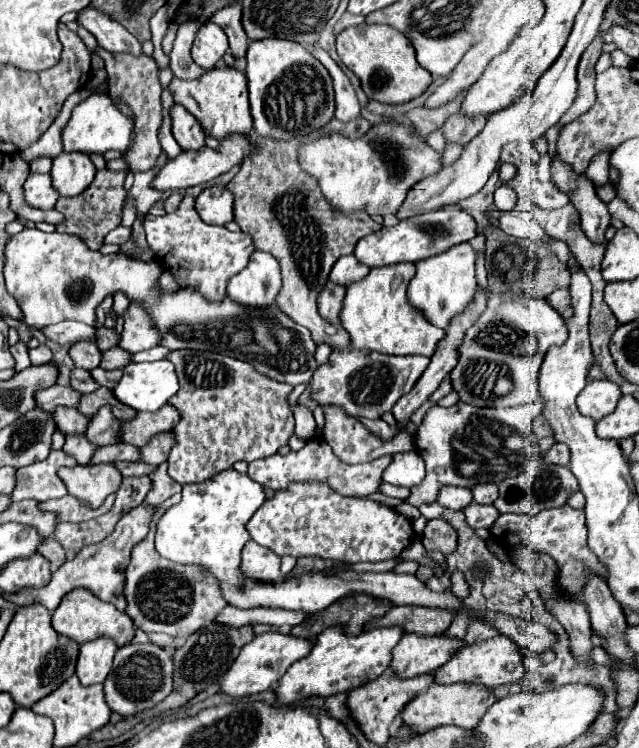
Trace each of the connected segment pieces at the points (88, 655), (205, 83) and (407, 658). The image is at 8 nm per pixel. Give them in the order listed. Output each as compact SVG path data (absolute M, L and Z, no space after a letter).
M96 638L80 646L80 656L76 664L76 676L84 686L100 684L112 670L112 658L118 646L112 638Z
M214 68L208 70L198 80L178 80L174 78L170 82L170 92L174 94L176 104L184 106L204 128L204 132L216 140L224 140L224 136L252 134L252 116L250 116L250 104L248 104L248 88L246 88L246 76L236 68Z
M404 634L392 650L392 672L400 678L430 674L448 662L452 652L464 646L462 640L444 640L444 636Z

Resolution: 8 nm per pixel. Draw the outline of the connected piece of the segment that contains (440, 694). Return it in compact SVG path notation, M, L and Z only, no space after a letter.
M432 684L426 692L418 694L414 700L410 700L404 710L400 712L402 722L412 728L412 732L428 732L430 728L452 724L464 730L476 728L484 712L494 704L496 698L492 698L488 688L476 688L476 684L450 684L450 686L440 686Z

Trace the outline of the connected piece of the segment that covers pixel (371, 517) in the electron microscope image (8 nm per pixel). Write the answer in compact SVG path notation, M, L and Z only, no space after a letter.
M302 482L302 484L292 484L288 490L276 492L272 500L266 500L252 520L248 522L248 532L254 542L270 548L278 556L318 556L324 560L334 560L334 562L380 562L380 560L392 560L398 558L404 548L414 542L414 530L412 522L398 512L380 506L374 500L362 500L362 498L346 498L336 494L330 486L320 484L320 482Z

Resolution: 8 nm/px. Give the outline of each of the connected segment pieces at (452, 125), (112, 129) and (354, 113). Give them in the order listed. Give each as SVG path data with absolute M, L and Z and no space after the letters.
M458 112L458 114L448 118L448 122L444 124L442 132L444 132L446 142L454 142L454 144L466 146L484 128L484 124L486 124L486 118L476 116L476 118L468 120L468 118L460 116L460 112Z
M90 94L78 106L74 106L68 124L62 130L64 152L104 154L108 150L126 150L130 146L130 132L134 128L132 118L126 118L106 94Z
M318 48L314 50L314 56L328 68L330 76L334 78L334 90L336 90L336 118L340 122L348 122L352 118L358 118L360 116L360 104L358 104L358 98L356 98L356 92L350 84L350 80L346 78L346 74L340 70L340 66L328 56L326 50Z

